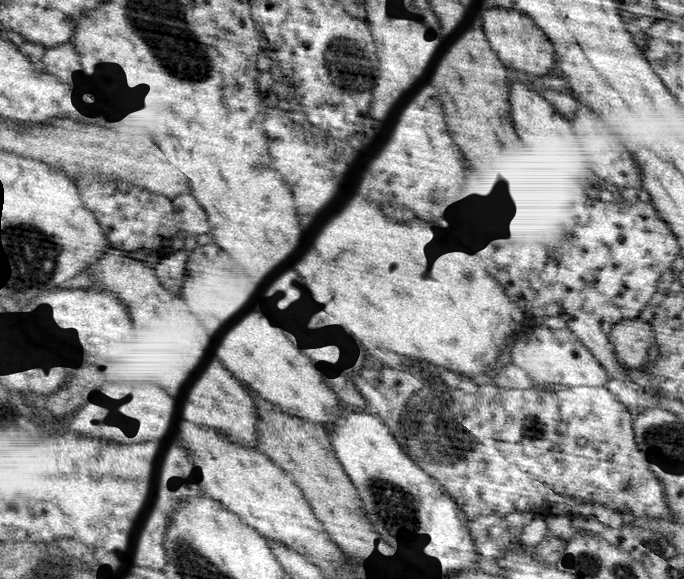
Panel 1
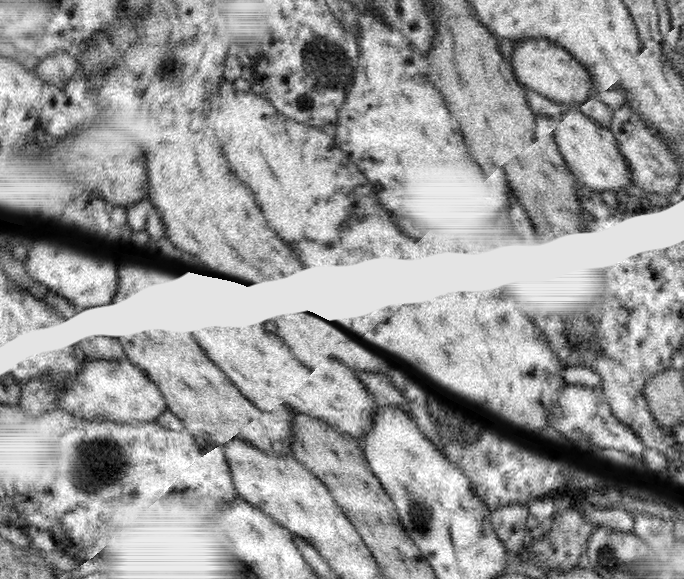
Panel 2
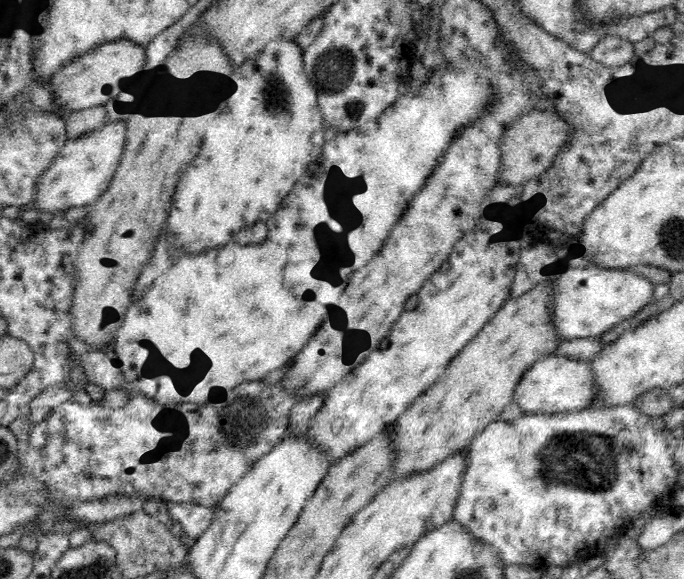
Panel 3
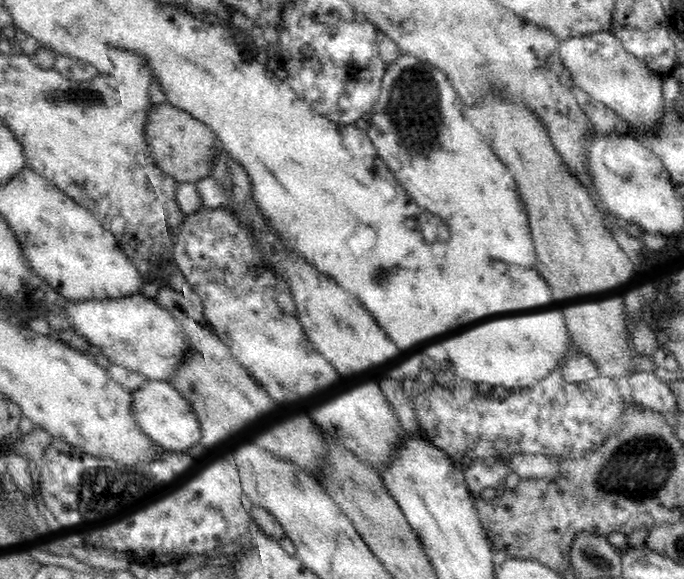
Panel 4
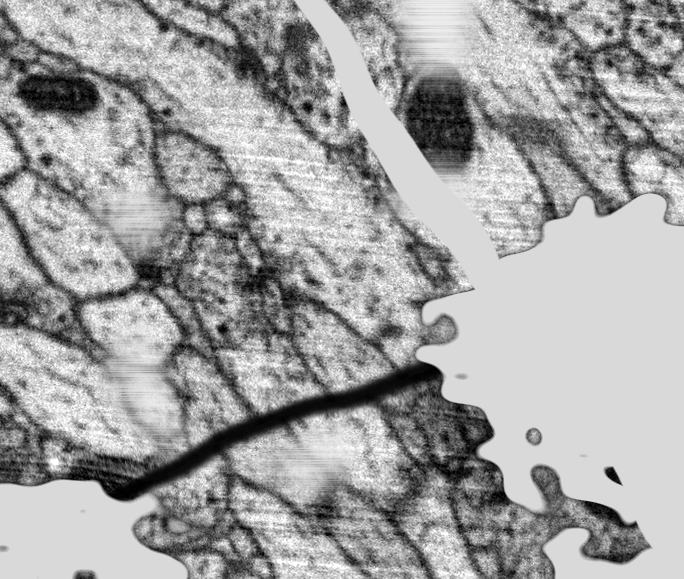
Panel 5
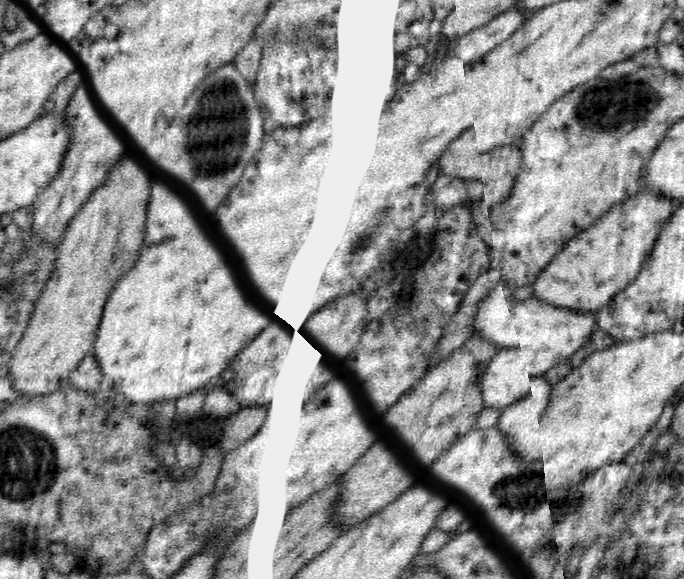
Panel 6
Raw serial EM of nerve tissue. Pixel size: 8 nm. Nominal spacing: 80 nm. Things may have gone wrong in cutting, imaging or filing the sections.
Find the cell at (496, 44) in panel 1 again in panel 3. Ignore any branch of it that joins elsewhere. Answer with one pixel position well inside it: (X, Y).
(89, 81)

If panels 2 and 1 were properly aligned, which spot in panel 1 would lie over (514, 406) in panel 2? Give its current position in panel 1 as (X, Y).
(488, 350)

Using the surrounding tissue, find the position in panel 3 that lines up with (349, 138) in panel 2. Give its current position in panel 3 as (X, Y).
(314, 145)

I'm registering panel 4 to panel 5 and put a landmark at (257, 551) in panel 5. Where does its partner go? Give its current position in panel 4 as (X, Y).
(279, 529)

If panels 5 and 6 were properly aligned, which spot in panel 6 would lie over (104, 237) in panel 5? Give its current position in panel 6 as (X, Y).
(582, 246)

